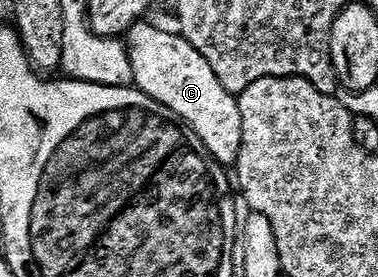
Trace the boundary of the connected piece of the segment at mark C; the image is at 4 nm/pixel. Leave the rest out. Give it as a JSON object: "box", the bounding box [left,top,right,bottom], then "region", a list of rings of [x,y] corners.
{"box":[123,19,241,166],"region":[[[145,19],[138,21],[123,37],[131,61],[133,85],[169,110],[178,122],[184,123],[188,132],[218,166],[236,166],[241,146],[241,116],[237,97],[228,93],[223,83],[219,83],[215,71],[211,71],[211,63],[207,63],[207,59],[191,47],[188,39],[176,32],[164,33],[147,22]]]}

